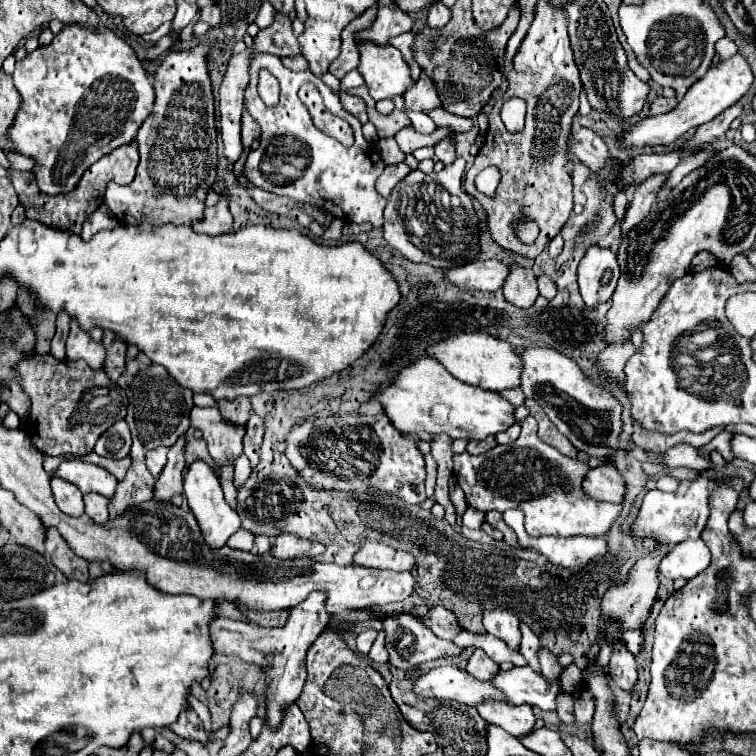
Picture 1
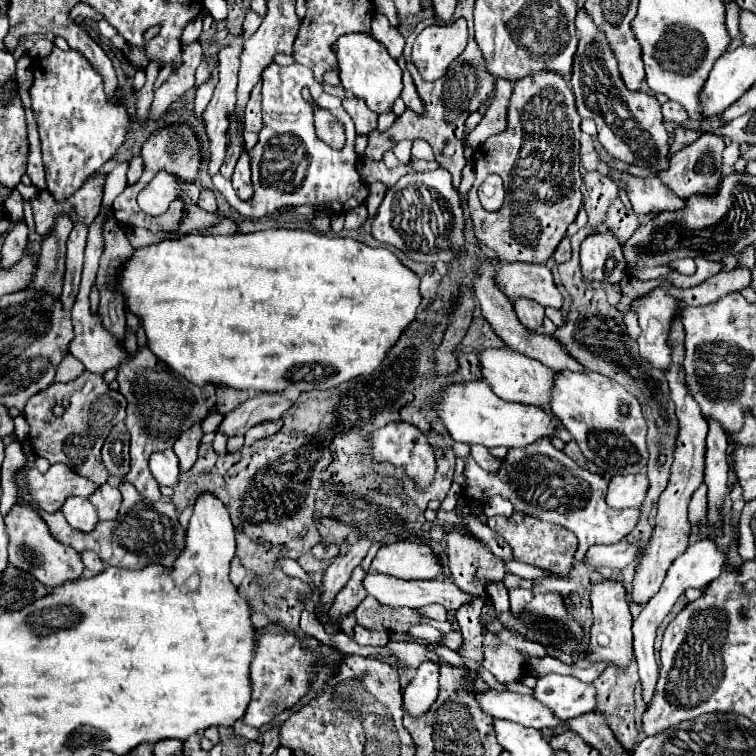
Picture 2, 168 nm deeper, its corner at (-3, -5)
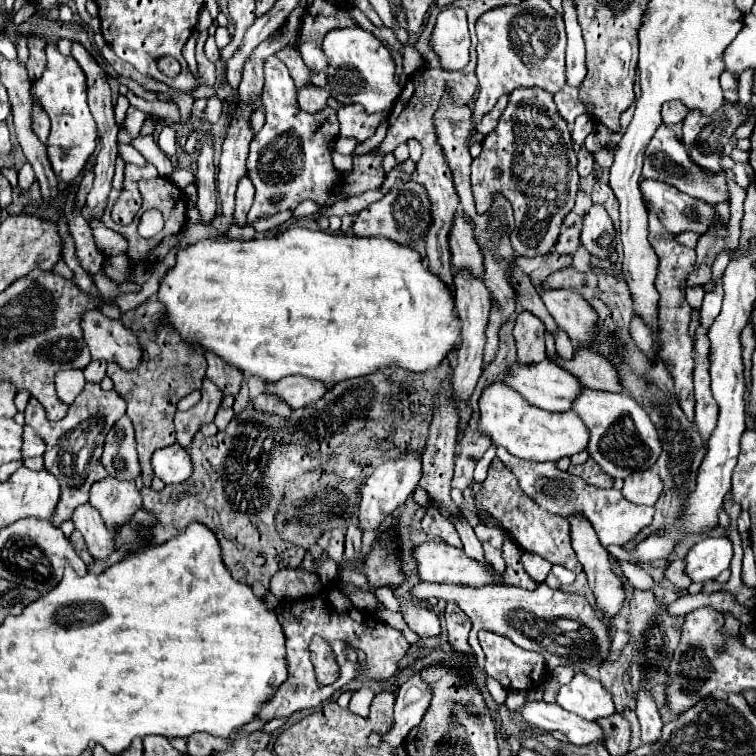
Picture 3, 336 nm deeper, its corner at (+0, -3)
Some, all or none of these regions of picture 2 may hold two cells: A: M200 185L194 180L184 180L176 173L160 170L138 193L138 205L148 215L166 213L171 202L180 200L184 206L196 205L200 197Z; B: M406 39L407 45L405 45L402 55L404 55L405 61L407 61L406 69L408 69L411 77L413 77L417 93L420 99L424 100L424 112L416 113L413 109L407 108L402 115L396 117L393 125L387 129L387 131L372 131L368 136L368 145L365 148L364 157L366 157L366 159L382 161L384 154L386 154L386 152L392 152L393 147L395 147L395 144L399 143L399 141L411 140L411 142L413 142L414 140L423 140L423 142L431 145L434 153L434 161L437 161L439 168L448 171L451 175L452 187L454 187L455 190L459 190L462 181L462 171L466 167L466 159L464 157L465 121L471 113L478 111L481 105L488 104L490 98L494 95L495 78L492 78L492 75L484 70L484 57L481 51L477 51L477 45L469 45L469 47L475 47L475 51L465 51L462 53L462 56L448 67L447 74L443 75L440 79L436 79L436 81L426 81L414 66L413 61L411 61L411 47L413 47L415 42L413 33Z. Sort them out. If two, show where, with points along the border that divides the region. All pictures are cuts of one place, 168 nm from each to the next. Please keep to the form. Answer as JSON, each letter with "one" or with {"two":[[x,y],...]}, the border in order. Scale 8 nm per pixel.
{"A":"one","B":"one"}

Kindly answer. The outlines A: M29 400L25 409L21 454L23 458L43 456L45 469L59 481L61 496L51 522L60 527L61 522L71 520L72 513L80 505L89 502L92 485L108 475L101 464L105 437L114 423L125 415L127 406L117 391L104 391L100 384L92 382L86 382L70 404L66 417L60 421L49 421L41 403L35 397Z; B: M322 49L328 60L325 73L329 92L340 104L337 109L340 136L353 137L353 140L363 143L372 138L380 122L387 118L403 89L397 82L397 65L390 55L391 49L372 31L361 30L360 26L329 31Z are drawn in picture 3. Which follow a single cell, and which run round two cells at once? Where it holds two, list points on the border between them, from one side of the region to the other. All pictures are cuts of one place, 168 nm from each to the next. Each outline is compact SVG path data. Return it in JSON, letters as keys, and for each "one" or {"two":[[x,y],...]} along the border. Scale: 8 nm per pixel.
{"A":{"two":[[25,424],[43,440],[43,455]]},"B":{"two":[[340,106],[342,104],[356,103],[369,113],[382,111],[387,113]]}}

